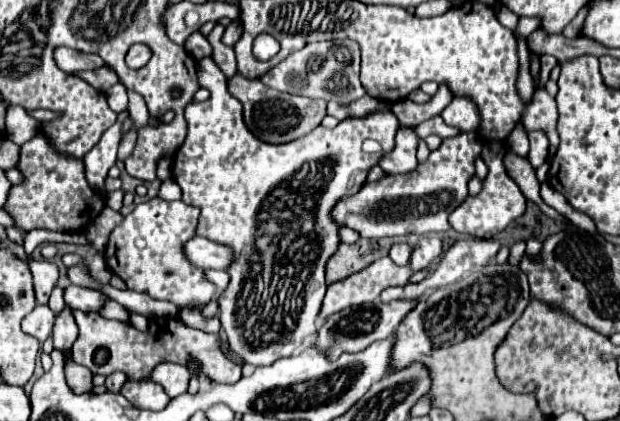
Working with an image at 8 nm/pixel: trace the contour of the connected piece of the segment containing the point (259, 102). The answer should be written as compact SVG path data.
M232 76L228 80L228 90L244 106L244 122L260 140L270 144L282 144L304 134L310 134L326 116L326 100L292 96L286 92L270 90L260 80L246 80L244 76Z

